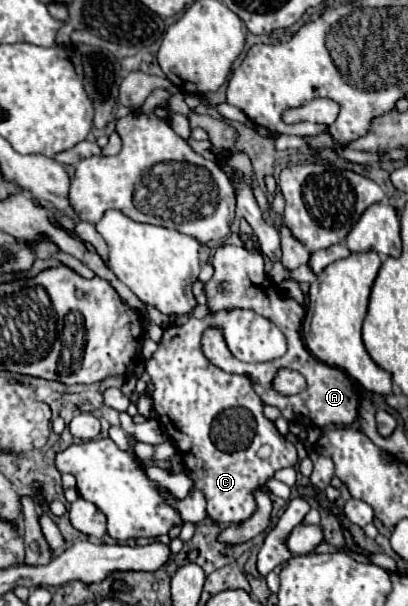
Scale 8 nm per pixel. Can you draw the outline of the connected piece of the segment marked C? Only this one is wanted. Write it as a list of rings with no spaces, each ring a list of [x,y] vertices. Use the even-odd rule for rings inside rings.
[[[232,310],[232,312],[218,312],[218,314],[208,314],[206,318],[196,320],[194,316],[178,326],[170,324],[164,328],[162,340],[158,342],[158,350],[146,360],[146,374],[150,376],[150,382],[154,384],[152,392],[152,402],[154,402],[154,412],[170,436],[170,440],[176,444],[178,454],[184,462],[184,468],[188,476],[194,480],[194,488],[202,490],[206,494],[208,502],[208,516],[214,522],[222,524],[240,524],[248,520],[256,512],[256,502],[252,502],[252,490],[262,488],[276,470],[286,468],[286,466],[296,466],[298,456],[296,448],[292,442],[288,442],[270,422],[264,414],[262,408],[264,404],[252,390],[252,384],[248,378],[238,376],[238,374],[228,374],[220,370],[218,366],[212,366],[210,360],[202,354],[202,334],[210,328],[216,328],[222,332],[222,336],[280,336],[280,330],[266,320],[264,316],[258,316],[252,310]],[[262,444],[270,444],[274,448],[274,454],[270,458],[258,458],[258,450]]]

